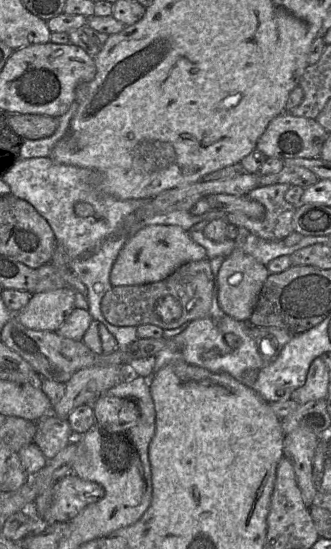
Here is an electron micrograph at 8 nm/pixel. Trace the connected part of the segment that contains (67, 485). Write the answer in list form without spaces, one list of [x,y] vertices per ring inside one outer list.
[[[71,473],[53,485],[53,501],[46,513],[49,523],[68,523],[87,505],[104,496],[104,488]]]

